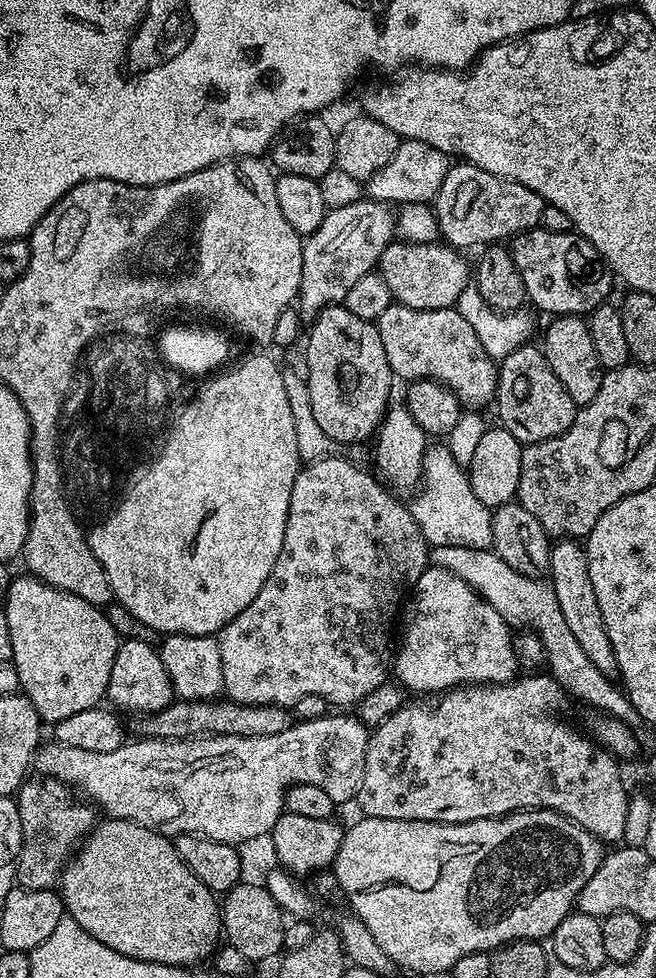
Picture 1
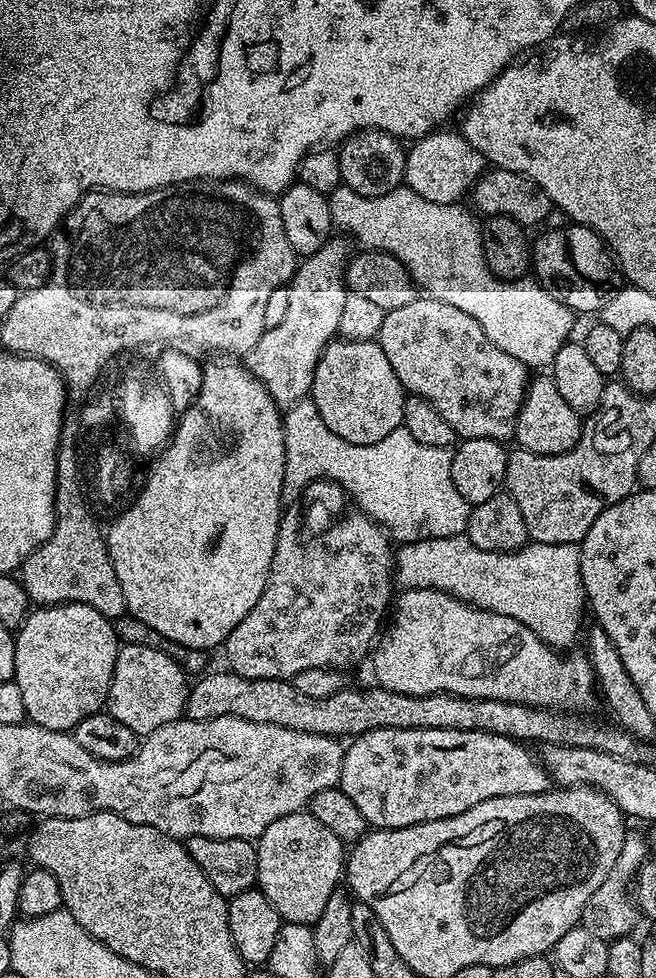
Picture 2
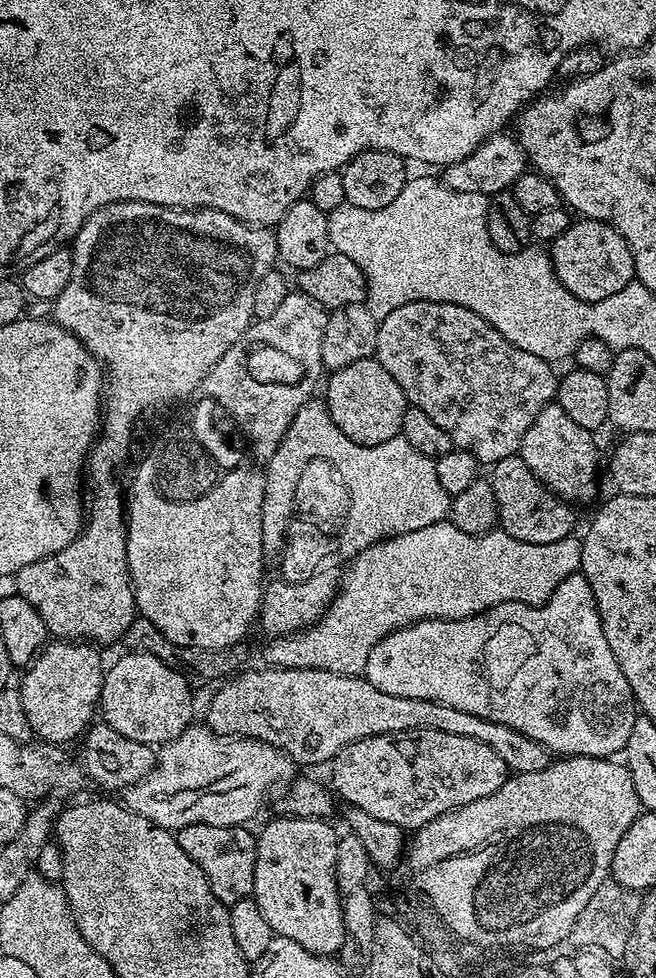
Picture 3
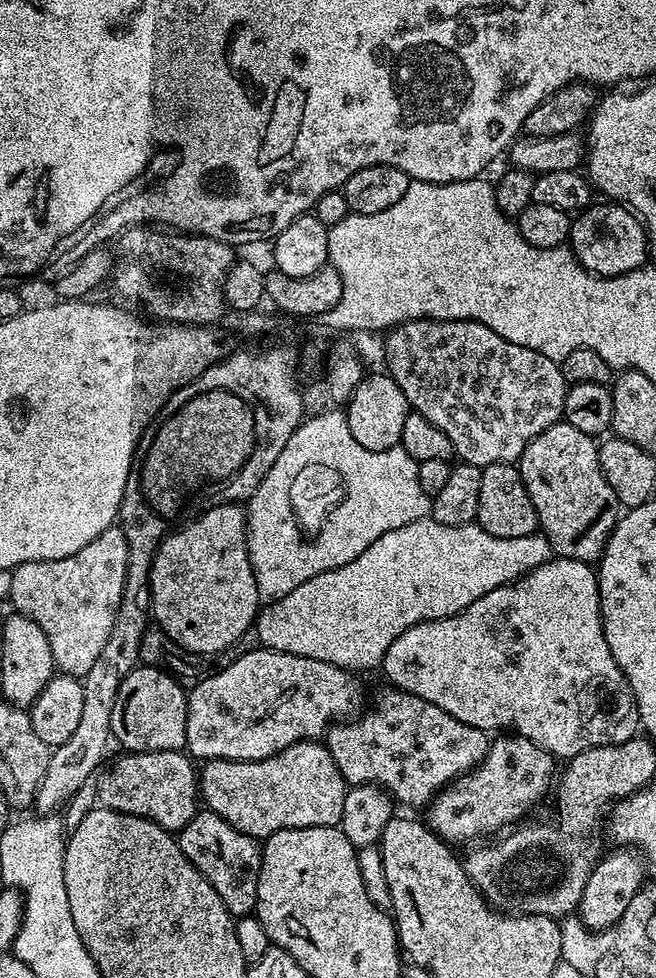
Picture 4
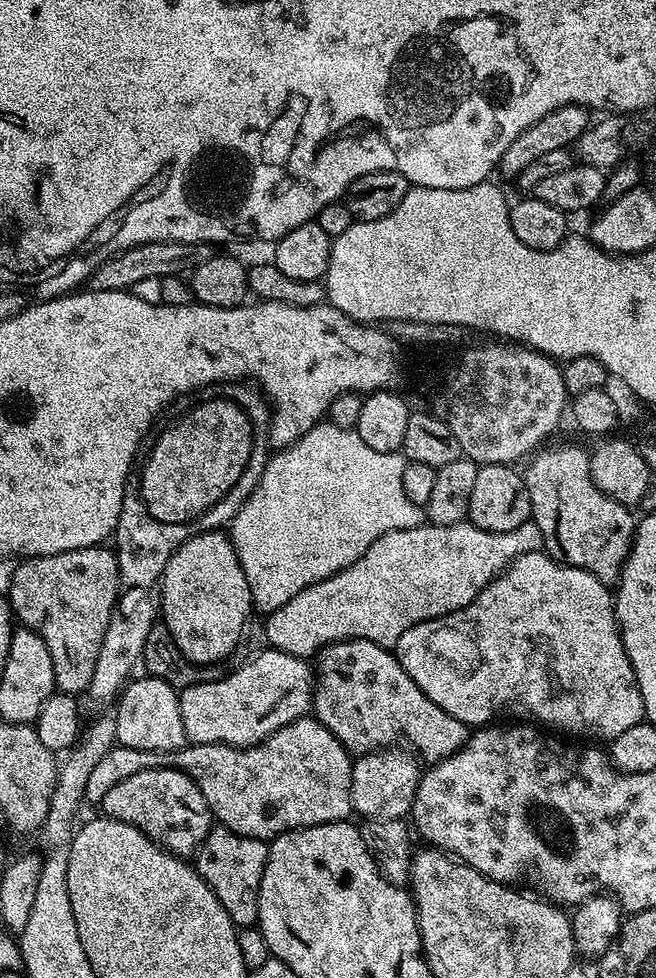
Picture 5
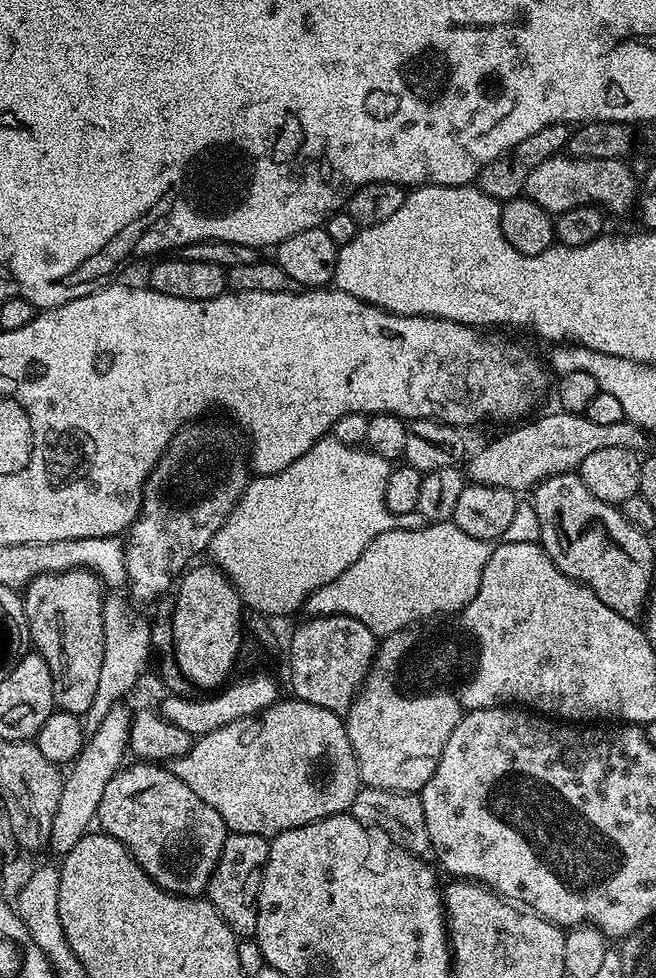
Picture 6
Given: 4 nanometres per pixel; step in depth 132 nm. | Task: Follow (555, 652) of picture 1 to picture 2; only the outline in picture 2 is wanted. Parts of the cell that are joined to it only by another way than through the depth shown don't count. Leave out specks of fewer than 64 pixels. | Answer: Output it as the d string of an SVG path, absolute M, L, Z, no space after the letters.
M451 536L448 539L430 539L420 540L418 543L404 544L395 553L394 556L394 576L397 581L404 583L405 589L409 588L434 588L441 592L450 593L452 596L459 598L464 603L471 603L475 608L486 609L490 612L504 614L506 617L514 618L515 621L522 622L532 633L540 640L546 642L551 648L557 650L568 650L572 643L576 640L576 635L580 632L580 619L583 618L584 612L586 616L586 597L584 594L584 583L582 582L580 549L577 545L570 543L554 544L554 543L538 543L530 542L512 552L494 552L480 550L472 544L466 537Z

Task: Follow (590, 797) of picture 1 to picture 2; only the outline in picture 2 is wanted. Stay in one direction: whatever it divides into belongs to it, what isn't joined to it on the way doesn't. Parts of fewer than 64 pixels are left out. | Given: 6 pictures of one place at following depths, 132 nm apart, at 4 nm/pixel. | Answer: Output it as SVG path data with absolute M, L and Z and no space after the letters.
M375 728L355 737L345 747L338 786L346 794L346 798L350 798L354 806L358 806L358 814L362 814L365 825L373 829L405 828L462 814L462 810L470 810L470 806L478 806L478 802L486 802L486 798L542 794L549 791L550 777L547 768L527 750L529 751L521 741L489 732Z

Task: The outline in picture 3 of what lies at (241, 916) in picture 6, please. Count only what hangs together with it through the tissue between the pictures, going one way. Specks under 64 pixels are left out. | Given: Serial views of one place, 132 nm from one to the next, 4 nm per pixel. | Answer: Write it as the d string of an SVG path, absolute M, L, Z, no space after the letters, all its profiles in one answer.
M191 824L175 833L178 846L190 854L190 858L206 874L210 890L218 902L231 906L252 896L254 890L254 862L256 861L256 836L248 833L247 827L241 826L206 826Z

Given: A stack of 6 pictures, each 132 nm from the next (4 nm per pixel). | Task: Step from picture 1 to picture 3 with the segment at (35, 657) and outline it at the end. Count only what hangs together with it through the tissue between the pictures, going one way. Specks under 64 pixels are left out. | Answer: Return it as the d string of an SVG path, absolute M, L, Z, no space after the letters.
M57 639L44 645L39 656L23 673L24 681L18 684L22 710L30 721L33 737L37 741L68 746L71 740L79 741L88 731L97 715L106 664L100 661L99 647L88 642L69 642Z

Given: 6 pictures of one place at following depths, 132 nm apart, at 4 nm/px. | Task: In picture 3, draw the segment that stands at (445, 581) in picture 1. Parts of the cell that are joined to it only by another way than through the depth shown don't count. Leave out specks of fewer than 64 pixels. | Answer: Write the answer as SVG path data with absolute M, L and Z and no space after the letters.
M582 574L566 578L554 590L554 594L543 604L523 604L522 602L502 602L498 606L488 608L476 616L467 616L465 620L420 620L405 628L391 632L378 646L370 652L363 675L378 690L386 694L394 694L398 698L422 698L430 702L438 702L442 706L454 706L454 710L466 710L466 714L478 714L478 718L486 718L490 722L498 722L502 726L510 726L510 730L518 730L526 734L526 738L534 738L549 753L569 756L602 756L612 758L616 753L616 672L620 669L614 658L614 650L610 650L610 642L606 642L606 634L602 634L602 622L598 614L598 606L594 602L594 590L590 590L590 582Z

